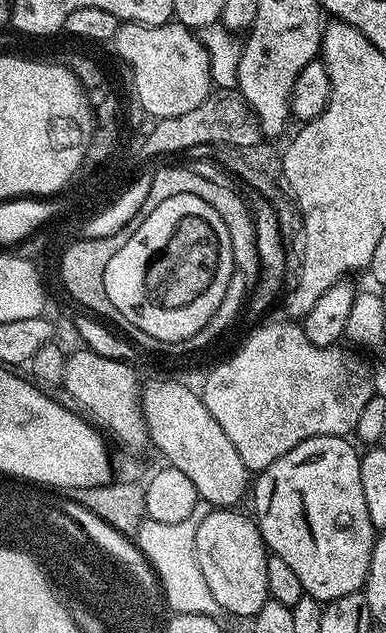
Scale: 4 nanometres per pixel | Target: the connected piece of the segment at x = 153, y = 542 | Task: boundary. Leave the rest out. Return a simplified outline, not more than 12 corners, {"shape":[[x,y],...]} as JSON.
{"shape":[[199,518],[143,520],[136,544],[175,614],[214,617],[200,575]]}

